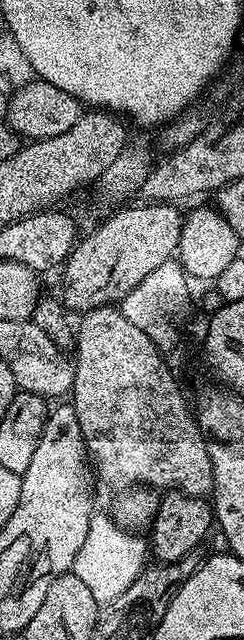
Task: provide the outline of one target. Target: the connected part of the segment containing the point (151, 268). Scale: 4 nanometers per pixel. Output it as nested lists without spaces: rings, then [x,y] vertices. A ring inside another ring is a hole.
[[[141,204],[145,206],[126,205],[124,208],[117,208],[106,222],[101,223],[91,234],[82,237],[74,246],[73,251],[63,263],[65,279],[61,286],[65,289],[63,303],[69,312],[84,312],[94,310],[100,306],[112,306],[119,304],[147,276],[150,272],[155,272],[159,264],[170,261],[178,253],[181,245],[181,224],[183,214],[176,205],[173,204]]]

